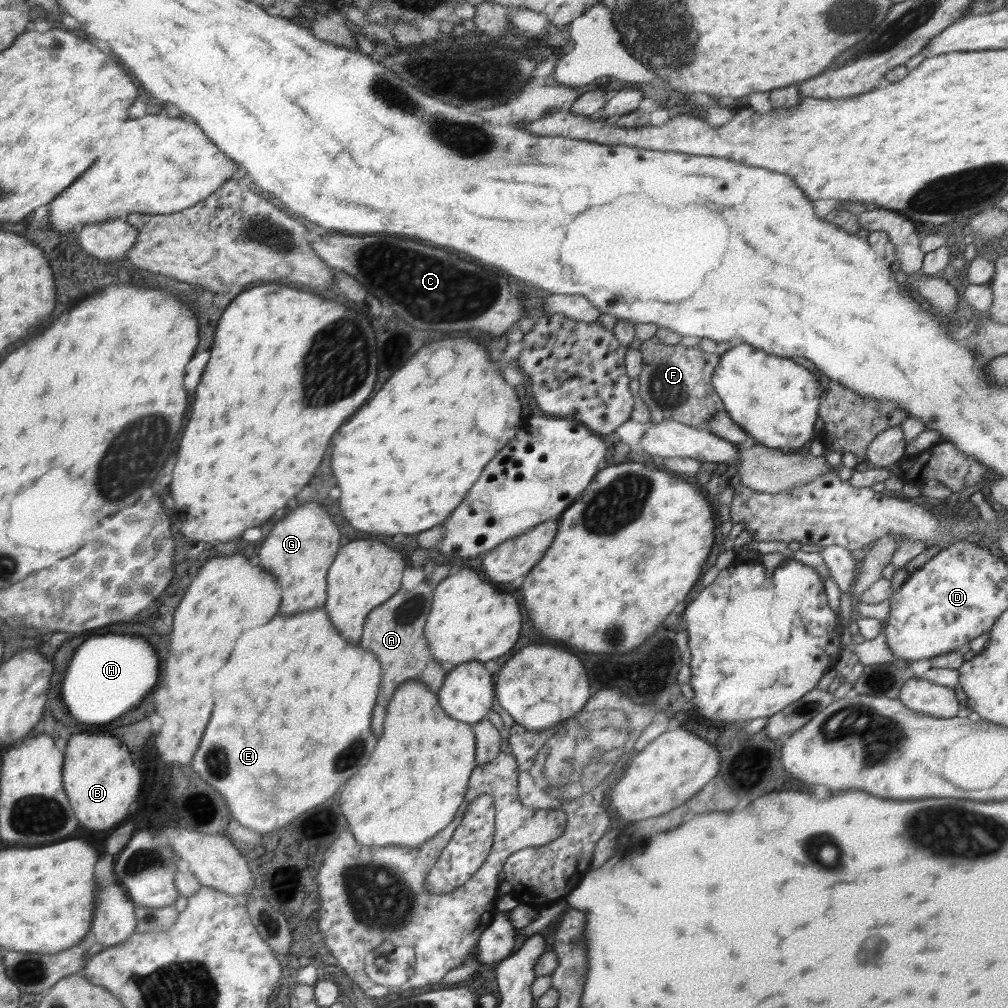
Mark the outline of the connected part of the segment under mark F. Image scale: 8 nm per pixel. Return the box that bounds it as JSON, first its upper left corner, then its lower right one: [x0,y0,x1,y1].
[637,335,724,428]

